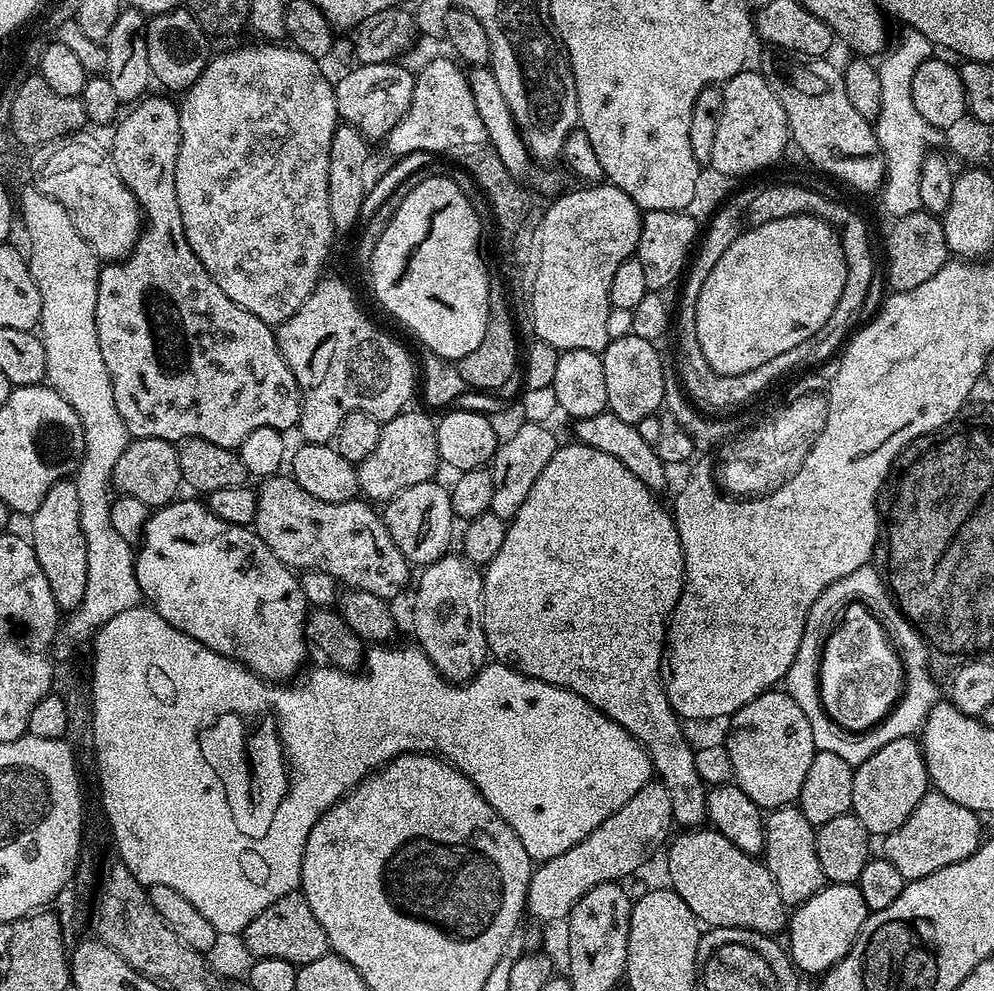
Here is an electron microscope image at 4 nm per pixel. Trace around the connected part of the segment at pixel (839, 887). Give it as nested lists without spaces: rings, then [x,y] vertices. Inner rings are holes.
[[[828,884],[791,913],[786,925],[786,948],[793,965],[801,973],[827,972],[852,948],[868,913],[866,902],[856,884]]]

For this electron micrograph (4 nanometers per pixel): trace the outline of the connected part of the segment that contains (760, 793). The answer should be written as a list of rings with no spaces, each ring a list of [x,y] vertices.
[[[769,690],[746,702],[730,717],[736,729],[726,739],[730,762],[734,762],[733,781],[762,810],[795,805],[800,799],[802,782],[817,752],[814,734],[802,706],[784,690]]]

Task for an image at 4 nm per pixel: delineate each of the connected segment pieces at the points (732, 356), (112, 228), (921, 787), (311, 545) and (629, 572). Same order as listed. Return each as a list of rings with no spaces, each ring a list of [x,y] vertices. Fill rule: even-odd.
[[[809,214],[807,216],[778,218],[774,222],[749,227],[726,250],[726,254],[722,254],[722,258],[718,258],[714,270],[710,270],[710,278],[706,278],[706,282],[702,282],[702,294],[698,294],[696,329],[698,330],[698,346],[702,346],[702,354],[706,354],[706,362],[715,372],[723,376],[746,374],[755,368],[771,365],[772,360],[778,358],[778,354],[786,354],[787,351],[794,350],[798,343],[807,342],[812,335],[816,335],[821,330],[822,326],[826,325],[826,320],[830,318],[830,314],[834,313],[840,297],[844,295],[847,277],[846,254],[844,253],[841,233],[827,220],[821,220],[819,216]]]
[[[68,138],[57,143],[40,164],[34,186],[42,194],[54,198],[70,214],[70,222],[82,238],[104,262],[122,260],[132,253],[142,231],[140,204],[122,182],[107,147],[92,140]]]
[[[903,736],[894,742],[886,742],[882,750],[870,754],[866,762],[855,765],[854,794],[852,795],[853,816],[866,826],[869,837],[889,836],[918,806],[918,802],[930,791],[928,761],[926,753],[920,747],[919,739]]]
[[[288,474],[267,477],[261,484],[256,492],[254,531],[283,564],[305,572],[320,570],[349,589],[369,591],[387,602],[407,586],[408,559],[394,546],[383,515],[371,503],[360,498],[322,502],[306,494]]]
[[[579,442],[571,443],[561,443],[557,447],[554,458],[546,462],[542,474],[538,474],[534,487],[530,489],[530,494],[526,494],[526,502],[518,506],[518,514],[508,524],[506,538],[498,554],[494,554],[492,561],[483,569],[484,633],[488,639],[488,650],[499,663],[507,664],[508,667],[530,678],[538,678],[542,682],[559,688],[568,688],[574,694],[586,698],[586,702],[590,702],[602,714],[618,722],[638,743],[644,746],[648,757],[652,759],[653,773],[666,786],[666,790],[670,790],[670,806],[674,810],[673,821],[684,830],[699,828],[708,820],[709,789],[698,774],[693,745],[690,746],[684,741],[684,732],[680,729],[682,721],[666,698],[665,681],[662,679],[668,620],[672,616],[684,585],[684,555],[678,538],[676,521],[673,513],[669,509],[667,512],[656,501],[659,500],[657,493],[651,492],[641,480],[634,478],[634,474],[630,474],[630,470],[626,470],[626,466],[622,466],[622,462],[614,458],[614,454],[602,454],[602,450],[594,450],[594,446],[586,446]]]

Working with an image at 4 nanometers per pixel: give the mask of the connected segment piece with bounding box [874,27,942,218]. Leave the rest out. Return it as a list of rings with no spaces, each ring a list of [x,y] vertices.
[[[905,27],[903,31],[900,41],[896,45],[893,43],[883,53],[878,64],[882,82],[882,110],[876,115],[874,121],[878,146],[884,155],[885,174],[882,185],[884,208],[892,218],[905,216],[920,208],[922,162],[928,155],[930,146],[936,146],[936,143],[940,144],[942,140],[938,129],[930,126],[930,122],[926,122],[926,118],[918,114],[912,97],[914,74],[918,66],[922,66],[922,62],[933,59],[933,42],[930,38],[926,38],[926,34],[913,28]]]

